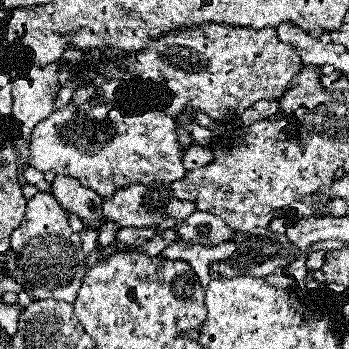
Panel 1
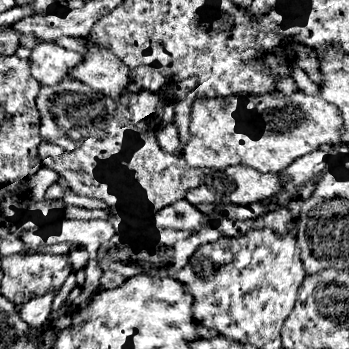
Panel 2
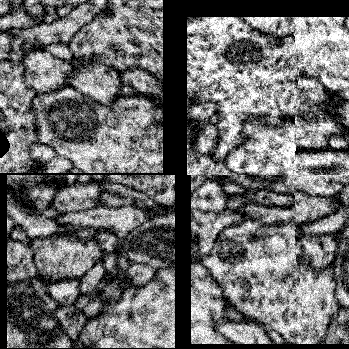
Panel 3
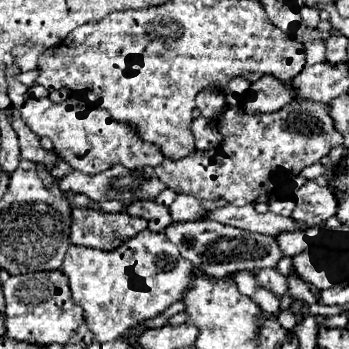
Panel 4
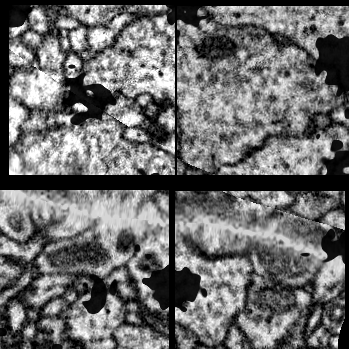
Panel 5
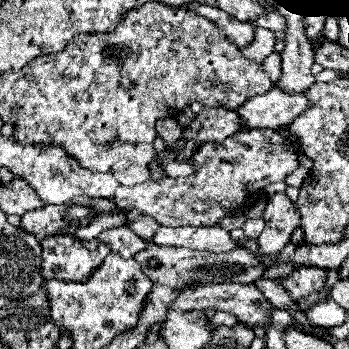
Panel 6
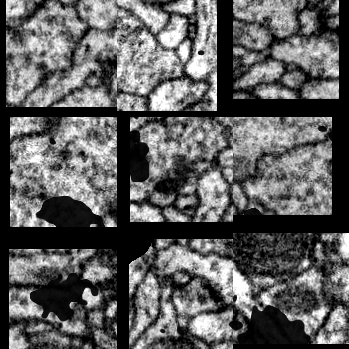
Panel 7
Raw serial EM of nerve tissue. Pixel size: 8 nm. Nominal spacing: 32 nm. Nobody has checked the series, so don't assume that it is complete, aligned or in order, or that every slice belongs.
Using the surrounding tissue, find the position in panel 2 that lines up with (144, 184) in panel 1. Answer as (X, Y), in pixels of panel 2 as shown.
(225, 167)

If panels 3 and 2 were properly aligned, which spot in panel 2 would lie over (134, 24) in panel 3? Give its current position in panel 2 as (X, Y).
(150, 22)

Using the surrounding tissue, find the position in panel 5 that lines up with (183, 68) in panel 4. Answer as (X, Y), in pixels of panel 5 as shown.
(192, 86)

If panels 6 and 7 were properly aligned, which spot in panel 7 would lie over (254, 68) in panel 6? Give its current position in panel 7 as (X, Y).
(167, 53)

